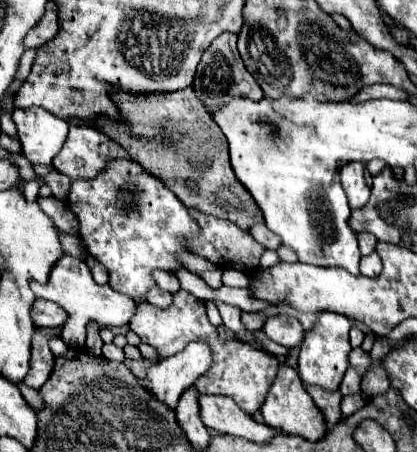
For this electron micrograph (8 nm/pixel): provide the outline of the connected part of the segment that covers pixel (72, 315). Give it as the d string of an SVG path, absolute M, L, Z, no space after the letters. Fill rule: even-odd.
M64 254L50 270L48 282L40 284L36 280L30 282L32 292L36 294L36 298L44 298L44 300L52 300L58 306L62 306L64 310L68 310L68 326L62 330L62 340L66 342L66 346L80 346L84 348L84 340L86 340L86 324L88 322L98 322L102 328L106 326L124 326L130 322L132 312L136 312L136 302L116 290L112 290L108 284L98 286L92 280L90 268L86 266L84 260L74 258L70 254Z

